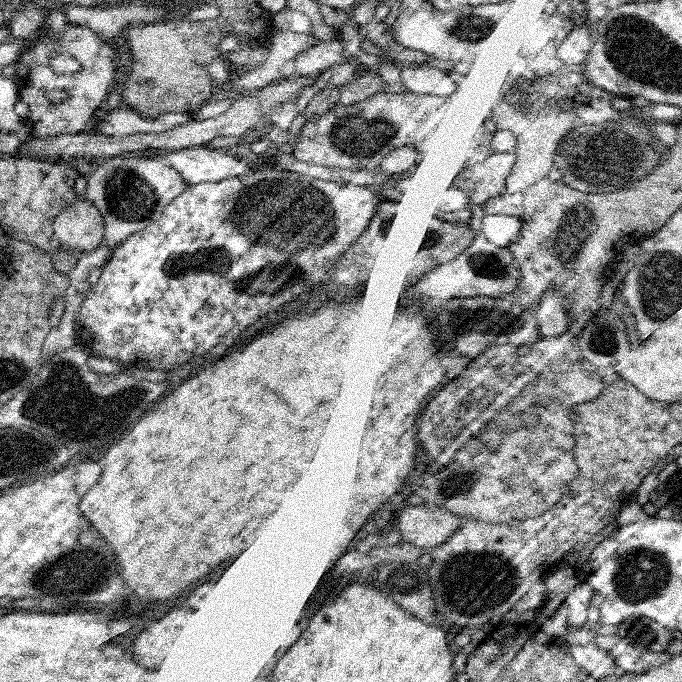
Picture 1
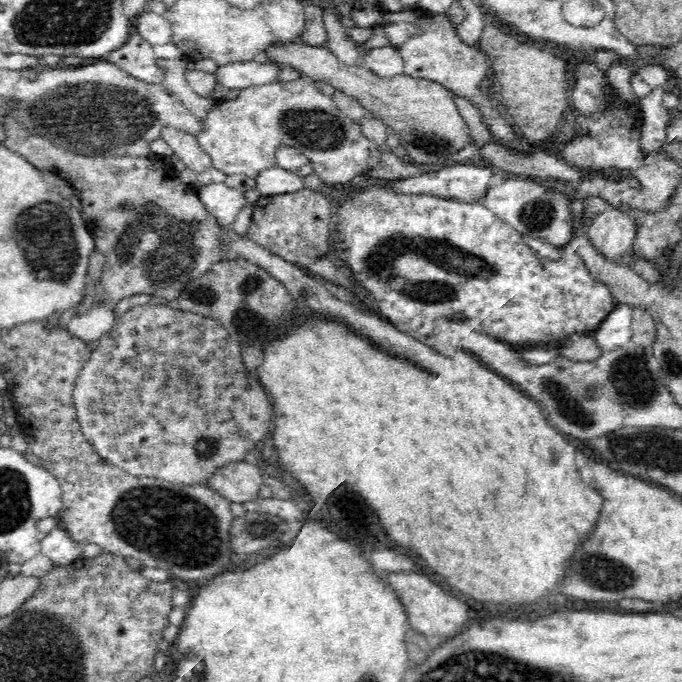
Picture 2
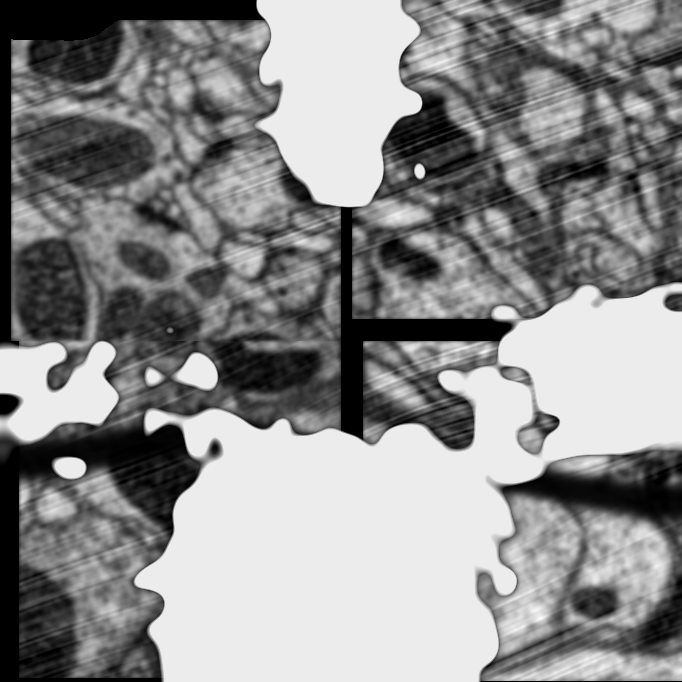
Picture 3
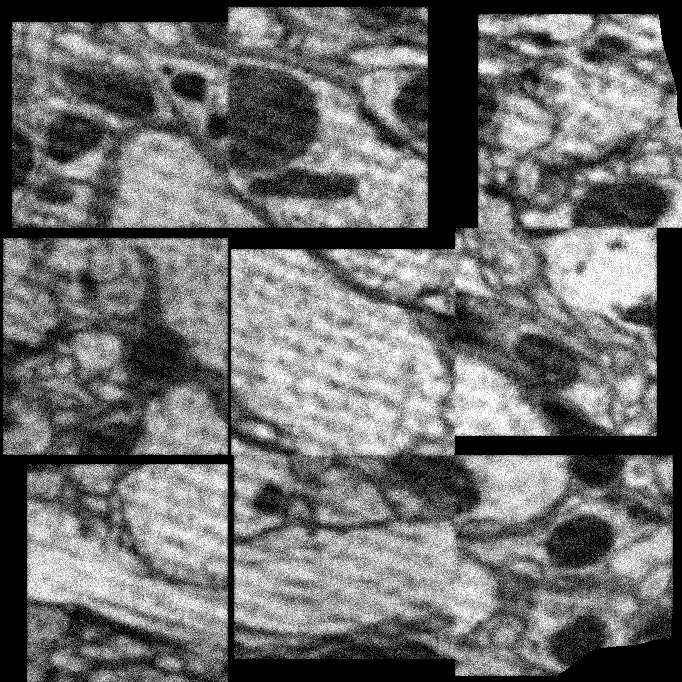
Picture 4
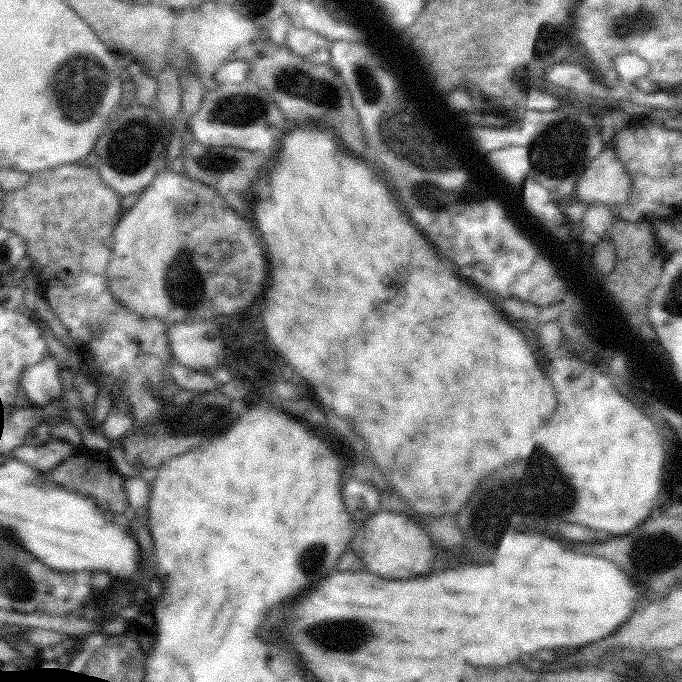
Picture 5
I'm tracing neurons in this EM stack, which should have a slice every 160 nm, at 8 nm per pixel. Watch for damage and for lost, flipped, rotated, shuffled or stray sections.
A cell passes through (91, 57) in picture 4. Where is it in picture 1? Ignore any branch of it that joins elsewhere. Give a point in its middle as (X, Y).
(568, 243)

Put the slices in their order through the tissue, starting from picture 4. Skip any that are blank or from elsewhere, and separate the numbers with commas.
4, 5, 1, 2, 3

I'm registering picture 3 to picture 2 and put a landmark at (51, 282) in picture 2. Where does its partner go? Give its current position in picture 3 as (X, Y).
(48, 331)

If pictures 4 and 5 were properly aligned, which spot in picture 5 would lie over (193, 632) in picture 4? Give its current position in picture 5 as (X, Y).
(210, 627)

